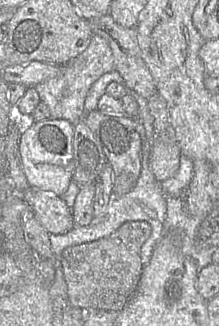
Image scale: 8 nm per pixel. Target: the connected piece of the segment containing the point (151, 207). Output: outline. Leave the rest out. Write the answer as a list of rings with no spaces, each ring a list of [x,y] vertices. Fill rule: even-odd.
[[[142,156],[142,168],[135,187],[124,195],[111,196],[107,212],[103,218],[95,219],[88,226],[75,226],[65,234],[50,234],[50,243],[54,255],[61,264],[61,254],[64,249],[93,242],[107,237],[115,232],[121,225],[128,221],[147,221],[151,225],[151,234],[144,242],[140,250],[141,261],[146,266],[152,257],[154,248],[163,236],[163,223],[166,217],[167,203],[166,195],[161,188],[160,182],[155,178],[150,165],[150,156]]]

